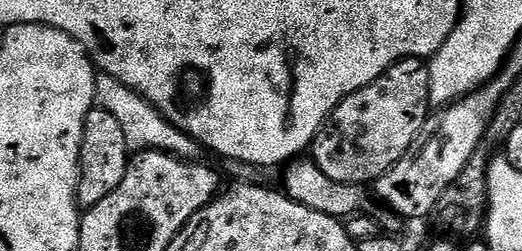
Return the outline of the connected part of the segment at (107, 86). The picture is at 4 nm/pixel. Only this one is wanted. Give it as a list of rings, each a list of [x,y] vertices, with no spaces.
[[[104,72],[96,76],[94,105],[99,110],[111,113],[117,118],[118,125],[121,126],[122,133],[125,134],[127,149],[130,153],[147,150],[162,151],[188,162],[199,162],[203,158],[204,149],[191,135],[178,130],[140,94],[130,90],[128,86],[122,85],[116,78],[112,78]]]

